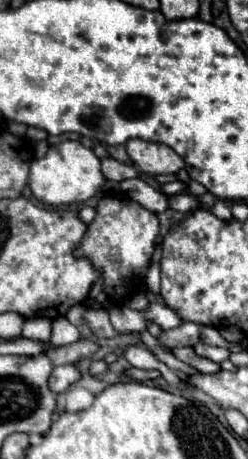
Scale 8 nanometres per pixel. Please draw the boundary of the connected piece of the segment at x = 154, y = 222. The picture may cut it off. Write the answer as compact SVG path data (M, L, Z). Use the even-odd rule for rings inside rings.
M101 197L95 207L95 219L87 225L83 241L73 249L77 259L89 259L103 277L103 291L111 303L121 307L141 287L159 241L159 219L153 211L145 209L127 197Z

